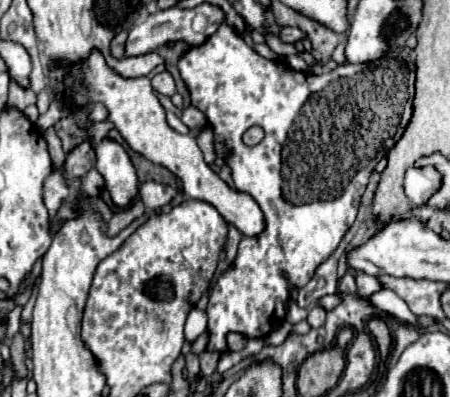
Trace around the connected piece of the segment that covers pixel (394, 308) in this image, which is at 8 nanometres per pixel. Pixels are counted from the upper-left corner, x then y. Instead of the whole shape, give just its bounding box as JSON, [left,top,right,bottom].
[372,288,432,326]

